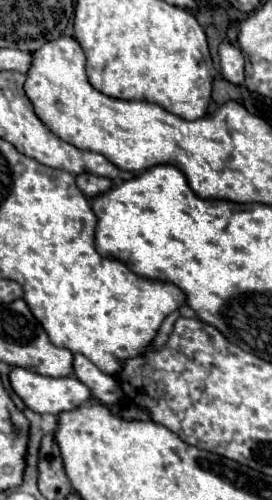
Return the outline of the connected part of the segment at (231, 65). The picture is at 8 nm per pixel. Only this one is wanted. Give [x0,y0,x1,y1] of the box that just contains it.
[218,41,244,85]

